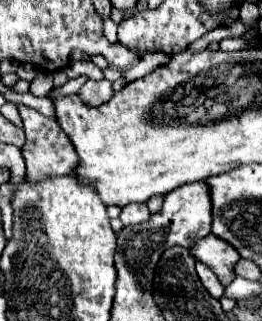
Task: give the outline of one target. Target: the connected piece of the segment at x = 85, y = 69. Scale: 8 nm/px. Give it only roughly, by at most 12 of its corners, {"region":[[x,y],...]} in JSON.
{"region":[[71,61],[63,69],[69,79],[88,75],[94,81],[104,73],[92,61]]}

